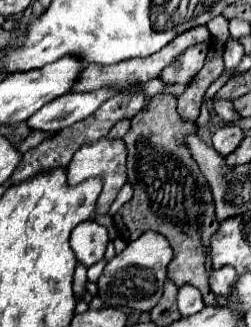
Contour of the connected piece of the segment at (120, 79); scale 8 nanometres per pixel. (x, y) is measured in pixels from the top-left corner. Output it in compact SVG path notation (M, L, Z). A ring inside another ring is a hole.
M206 25L202 27L194 27L190 31L184 31L184 35L178 35L176 39L172 39L172 43L168 43L168 47L164 47L160 53L156 55L150 55L150 57L138 57L138 59L128 59L128 61L122 61L122 63L114 63L114 65L98 65L98 63L88 63L84 67L84 71L80 73L80 79L78 83L74 85L72 91L94 91L94 89L100 89L100 87L112 87L112 85L130 85L130 83L136 83L136 81L150 81L154 77L158 77L162 73L164 67L176 63L180 59L180 55L188 49L188 47L194 47L194 45L200 45L200 43L206 43L210 45L212 43L212 33L208 31Z

